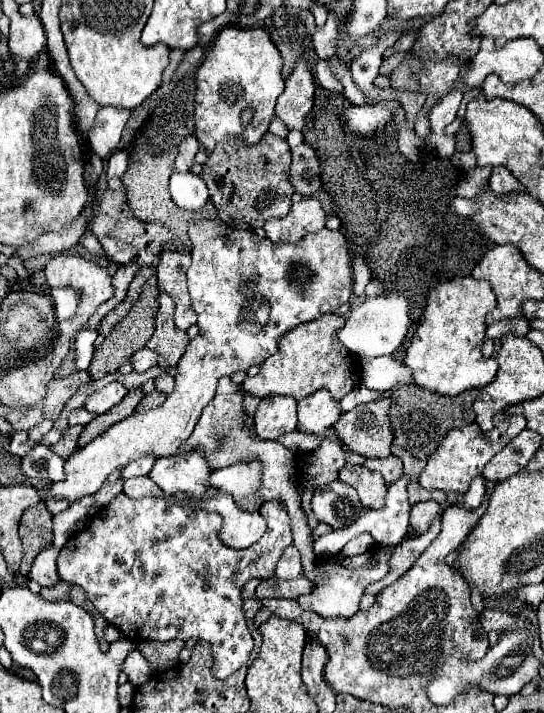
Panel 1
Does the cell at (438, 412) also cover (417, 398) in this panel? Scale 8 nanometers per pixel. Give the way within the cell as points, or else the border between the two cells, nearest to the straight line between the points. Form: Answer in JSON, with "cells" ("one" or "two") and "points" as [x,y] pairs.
{"cells":"one","points":[[426,408]]}

